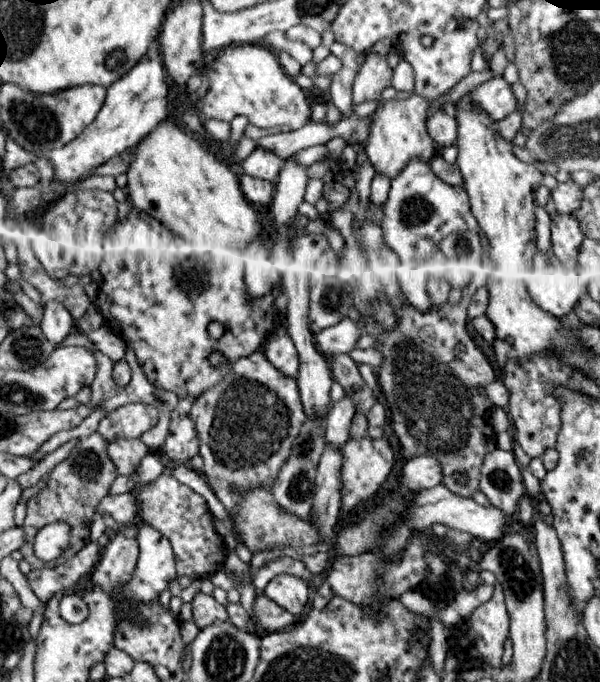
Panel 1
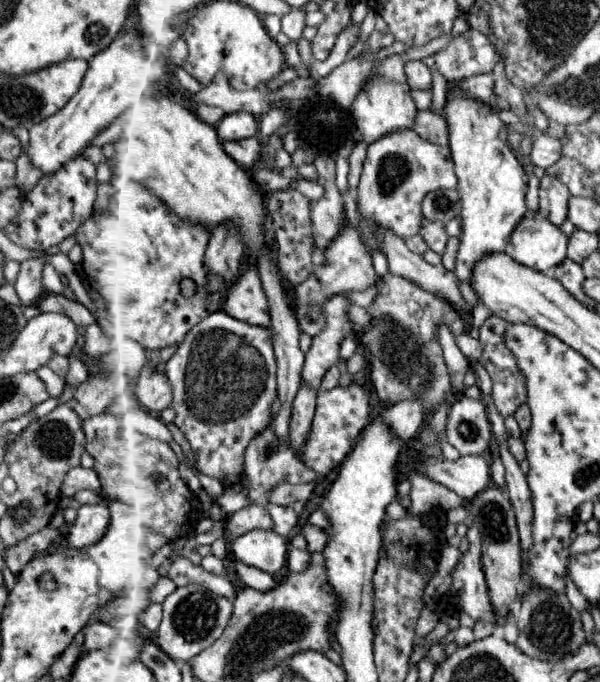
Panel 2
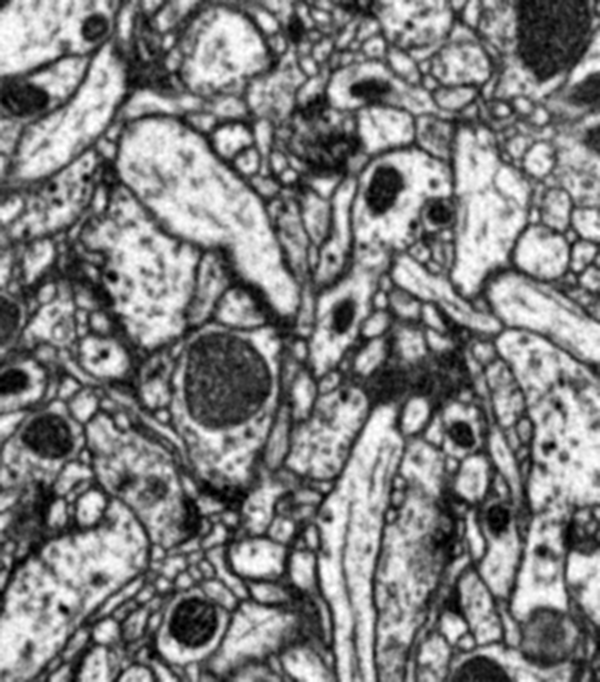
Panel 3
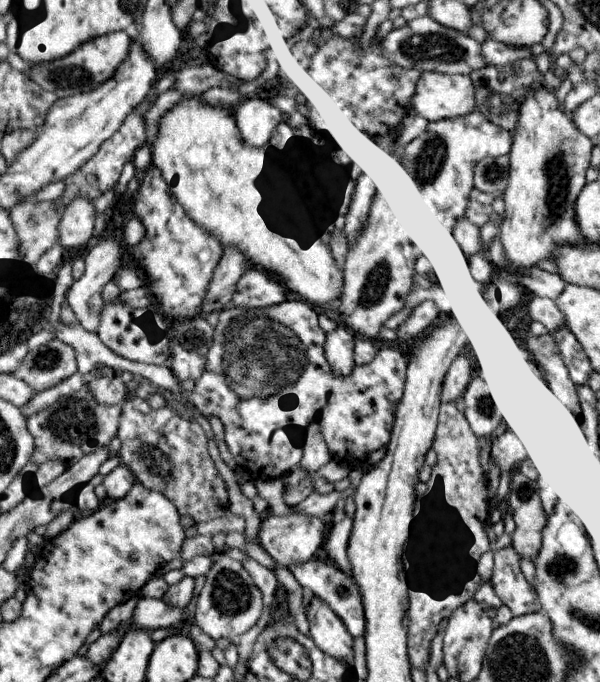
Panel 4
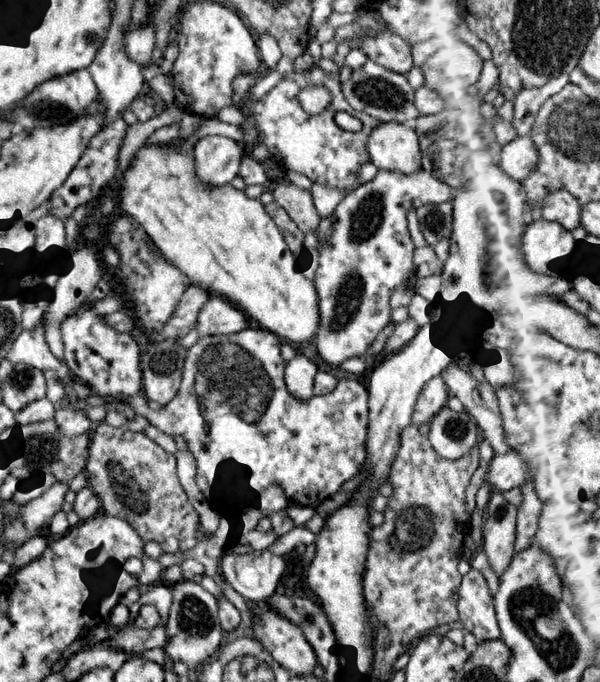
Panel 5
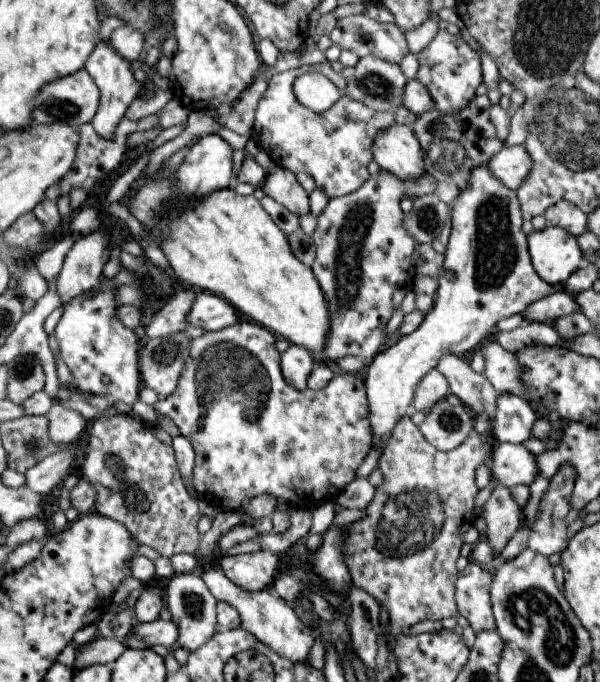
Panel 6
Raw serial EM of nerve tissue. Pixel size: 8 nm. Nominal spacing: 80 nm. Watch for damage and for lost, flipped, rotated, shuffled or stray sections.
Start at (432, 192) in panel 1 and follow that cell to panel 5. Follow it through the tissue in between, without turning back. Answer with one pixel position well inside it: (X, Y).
(369, 253)

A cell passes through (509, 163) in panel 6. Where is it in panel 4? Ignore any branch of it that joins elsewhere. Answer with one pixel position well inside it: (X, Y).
(593, 117)

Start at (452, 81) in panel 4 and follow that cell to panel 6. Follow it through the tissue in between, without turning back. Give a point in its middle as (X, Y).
(395, 149)

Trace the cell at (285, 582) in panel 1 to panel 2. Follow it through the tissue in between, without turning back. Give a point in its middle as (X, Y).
(265, 550)

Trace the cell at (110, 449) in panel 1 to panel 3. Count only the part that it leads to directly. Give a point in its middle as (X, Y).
(142, 474)

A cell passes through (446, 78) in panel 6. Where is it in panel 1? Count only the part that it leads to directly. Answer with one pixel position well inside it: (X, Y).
(496, 97)

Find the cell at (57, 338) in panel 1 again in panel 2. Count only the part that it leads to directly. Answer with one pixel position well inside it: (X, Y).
(27, 287)

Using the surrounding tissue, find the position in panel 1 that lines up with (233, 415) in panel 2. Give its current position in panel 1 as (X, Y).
(259, 459)

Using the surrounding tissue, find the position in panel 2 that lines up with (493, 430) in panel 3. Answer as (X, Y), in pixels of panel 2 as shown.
(494, 423)

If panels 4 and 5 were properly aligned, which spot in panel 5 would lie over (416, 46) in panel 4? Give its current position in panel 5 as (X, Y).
(365, 90)

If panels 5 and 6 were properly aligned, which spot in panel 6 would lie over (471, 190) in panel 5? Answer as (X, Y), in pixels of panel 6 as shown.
(465, 186)

